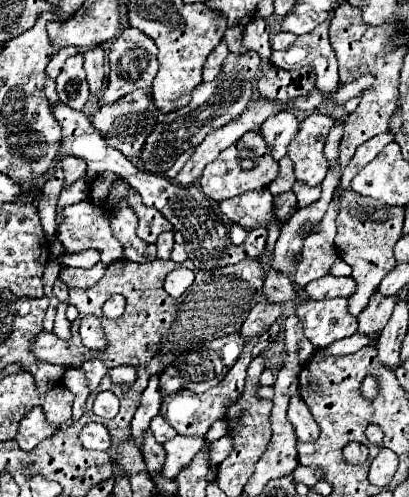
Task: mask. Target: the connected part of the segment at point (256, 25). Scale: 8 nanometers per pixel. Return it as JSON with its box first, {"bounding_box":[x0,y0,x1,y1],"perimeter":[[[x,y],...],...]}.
{"bounding_box":[243,17,271,61],"perimeter":[[[257,17],[249,21],[245,33],[243,33],[243,45],[247,49],[255,49],[261,57],[261,61],[267,61],[267,57],[271,55],[271,43],[269,43],[269,27],[265,23],[265,19]]]}

